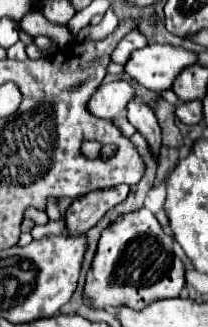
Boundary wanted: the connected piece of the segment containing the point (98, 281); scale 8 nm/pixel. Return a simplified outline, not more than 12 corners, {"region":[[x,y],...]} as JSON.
{"region":[[149,209],[103,229],[93,309],[177,297],[185,269]]}

